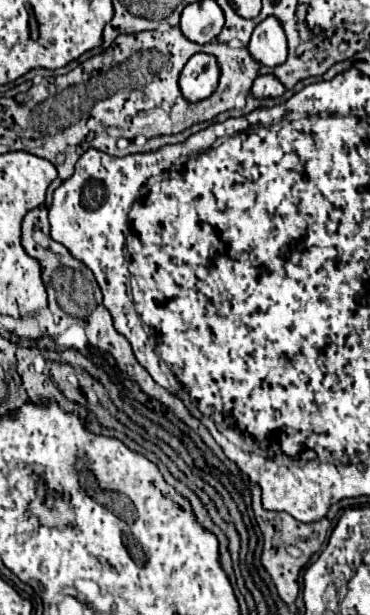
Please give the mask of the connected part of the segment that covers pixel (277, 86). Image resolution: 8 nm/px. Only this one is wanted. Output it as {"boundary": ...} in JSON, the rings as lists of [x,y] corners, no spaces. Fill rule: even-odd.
{"boundary":[[[266,74],[266,76],[256,78],[254,86],[252,86],[252,94],[256,98],[278,98],[284,92],[286,92],[284,84],[274,74]]]}

